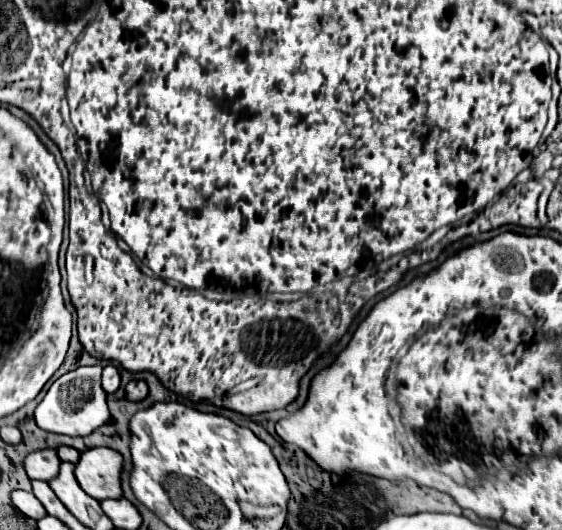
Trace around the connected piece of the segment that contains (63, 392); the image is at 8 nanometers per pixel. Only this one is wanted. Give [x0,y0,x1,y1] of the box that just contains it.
[35,366,111,436]

